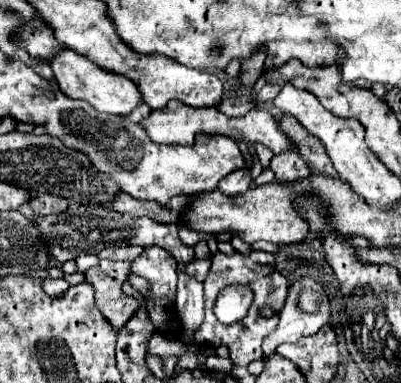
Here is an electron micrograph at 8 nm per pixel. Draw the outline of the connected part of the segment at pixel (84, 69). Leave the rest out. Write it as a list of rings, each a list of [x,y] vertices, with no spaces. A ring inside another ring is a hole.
[[[71,49],[59,51],[59,55],[55,55],[55,59],[51,59],[49,65],[51,65],[51,69],[55,73],[55,79],[57,79],[61,91],[65,95],[69,95],[71,99],[83,99],[83,101],[91,103],[101,113],[127,115],[141,103],[141,93],[131,79],[109,73],[109,71],[97,67],[95,63],[91,63],[87,57],[77,55]]]

